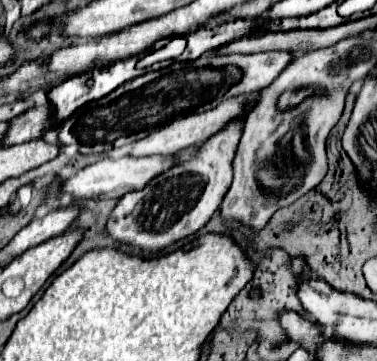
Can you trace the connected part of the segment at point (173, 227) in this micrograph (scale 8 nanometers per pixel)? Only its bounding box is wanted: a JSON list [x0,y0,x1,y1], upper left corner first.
[106,120,242,252]

